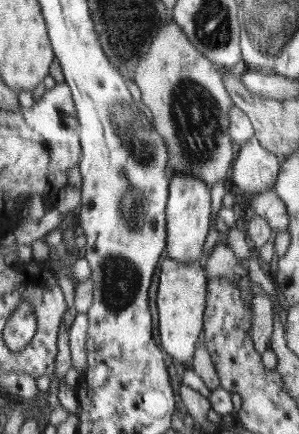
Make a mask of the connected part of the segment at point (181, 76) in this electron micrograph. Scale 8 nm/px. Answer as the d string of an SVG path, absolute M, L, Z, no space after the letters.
M173 20L159 30L151 42L149 53L139 62L133 81L141 91L142 103L152 112L157 130L164 135L165 145L169 150L170 177L175 176L175 173L189 173L203 179L211 186L227 176L233 162L233 146L229 142L228 132L228 111L234 103L221 78L217 65L190 44L180 24L176 24Z

